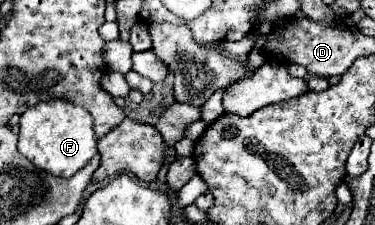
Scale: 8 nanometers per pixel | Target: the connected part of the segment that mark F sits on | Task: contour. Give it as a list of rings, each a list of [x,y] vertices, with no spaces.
[[[49,100],[27,108],[19,122],[19,152],[37,168],[69,178],[79,172],[97,154],[97,136],[93,132],[91,114],[69,100]]]

